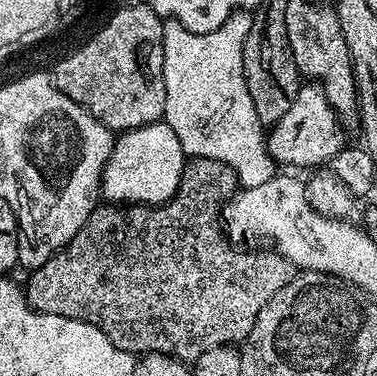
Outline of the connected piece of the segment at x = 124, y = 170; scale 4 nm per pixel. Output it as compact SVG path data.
M164 120L119 133L114 153L110 155L110 159L106 162L106 169L102 172L101 197L110 204L161 206L176 192L187 161L188 156L182 151L182 145L176 132L172 132L172 128Z

